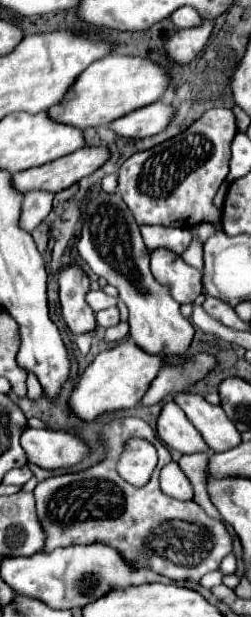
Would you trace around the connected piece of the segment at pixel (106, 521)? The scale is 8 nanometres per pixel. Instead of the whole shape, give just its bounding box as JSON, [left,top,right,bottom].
[33,418,231,582]

